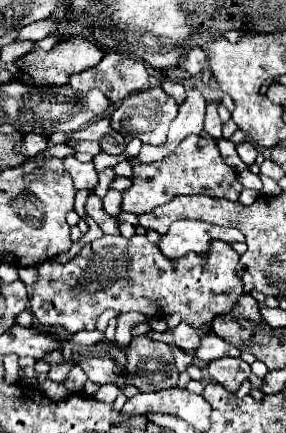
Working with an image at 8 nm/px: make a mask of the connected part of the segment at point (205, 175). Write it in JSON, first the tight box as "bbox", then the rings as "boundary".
{"bbox":[123,135,243,215],"boundary":[[[189,135],[181,141],[175,153],[171,153],[163,161],[155,163],[141,163],[133,157],[129,157],[129,163],[133,167],[133,177],[131,187],[125,189],[123,195],[123,211],[133,213],[133,215],[143,215],[149,213],[151,209],[165,205],[167,201],[175,199],[177,195],[193,195],[193,193],[203,193],[209,197],[223,197],[229,201],[239,201],[239,195],[243,191],[243,185],[237,179],[237,173],[225,163],[221,157],[217,145],[211,139],[205,139],[201,135]]]}

